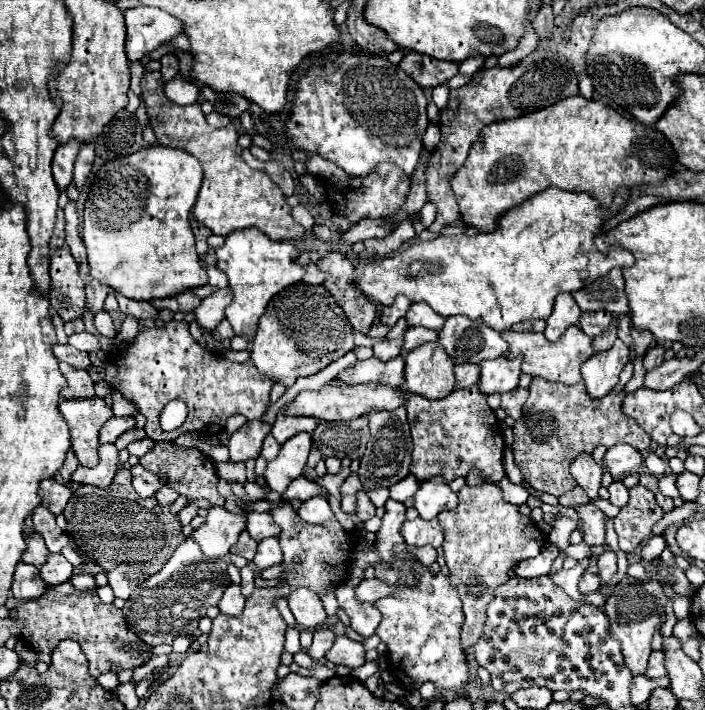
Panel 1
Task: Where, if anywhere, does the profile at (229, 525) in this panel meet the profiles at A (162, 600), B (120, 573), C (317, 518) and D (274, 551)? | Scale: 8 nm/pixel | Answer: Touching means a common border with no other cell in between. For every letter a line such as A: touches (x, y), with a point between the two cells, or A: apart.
A: touches (204, 555)
B: apart
C: apart
D: apart

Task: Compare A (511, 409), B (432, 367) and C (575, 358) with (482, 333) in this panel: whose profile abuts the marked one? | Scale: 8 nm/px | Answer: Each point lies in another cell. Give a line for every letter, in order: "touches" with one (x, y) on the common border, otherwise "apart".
A: apart
B: touches (446, 352)
C: touches (506, 342)

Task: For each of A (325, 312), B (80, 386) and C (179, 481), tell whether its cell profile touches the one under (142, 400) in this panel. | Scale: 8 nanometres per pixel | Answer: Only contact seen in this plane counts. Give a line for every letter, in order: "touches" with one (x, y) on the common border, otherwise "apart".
A: touches (260, 371)
B: apart
C: touches (165, 441)

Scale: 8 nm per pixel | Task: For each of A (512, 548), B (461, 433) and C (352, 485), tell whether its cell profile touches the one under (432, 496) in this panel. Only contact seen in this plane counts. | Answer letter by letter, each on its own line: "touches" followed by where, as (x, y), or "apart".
A: touches (451, 508)
B: touches (435, 476)
C: apart

